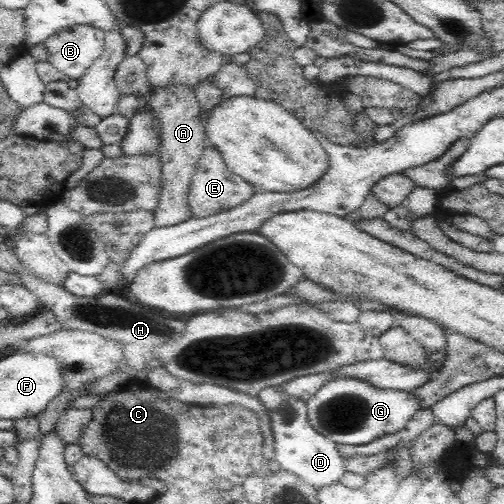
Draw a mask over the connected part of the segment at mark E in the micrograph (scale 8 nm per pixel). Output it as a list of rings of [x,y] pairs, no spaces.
[[[208,144],[207,150],[204,151],[204,155],[194,170],[192,182],[190,182],[190,192],[188,192],[190,215],[192,218],[206,218],[231,210],[249,200],[256,191],[257,189],[253,185],[246,183],[240,176],[232,173],[224,165],[222,155],[216,151],[216,147]]]

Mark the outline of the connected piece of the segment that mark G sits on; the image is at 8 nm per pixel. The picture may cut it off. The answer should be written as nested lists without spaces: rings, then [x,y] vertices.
[[[332,378],[305,402],[308,421],[316,432],[336,442],[345,451],[373,450],[387,436],[402,430],[420,410],[419,402],[406,390],[382,390],[357,378]]]

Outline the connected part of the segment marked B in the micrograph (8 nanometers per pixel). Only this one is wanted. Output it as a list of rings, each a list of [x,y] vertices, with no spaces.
[[[78,24],[59,30],[45,42],[50,65],[65,78],[78,80],[89,66],[102,54],[105,32],[101,28]]]

